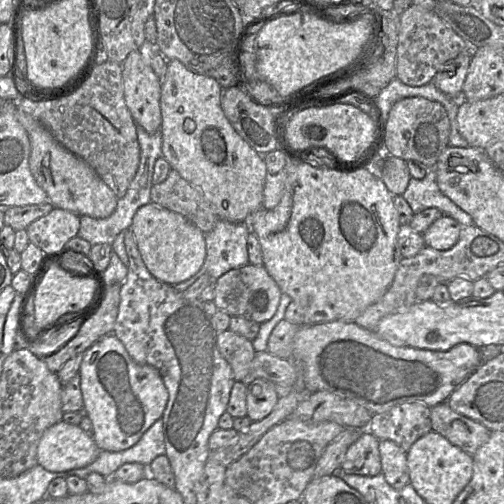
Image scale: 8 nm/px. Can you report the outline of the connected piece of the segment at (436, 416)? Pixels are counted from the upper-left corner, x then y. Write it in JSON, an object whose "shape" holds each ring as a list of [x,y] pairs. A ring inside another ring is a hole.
{"shape":[[[447,401],[432,407],[430,417],[433,431],[472,457],[490,438],[487,427],[453,411]]]}

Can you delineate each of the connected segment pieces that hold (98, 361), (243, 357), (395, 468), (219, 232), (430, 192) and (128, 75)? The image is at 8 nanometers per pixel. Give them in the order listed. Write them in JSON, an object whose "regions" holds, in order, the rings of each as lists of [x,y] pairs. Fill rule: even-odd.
{"regions":[[[[115,335],[104,336],[84,353],[78,373],[84,412],[92,422],[93,439],[101,451],[131,448],[162,417],[169,395],[159,371],[136,363]]],[[[227,330],[218,333],[217,345],[232,369],[235,382],[246,382],[250,378],[251,364],[256,355],[252,342]]],[[[381,440],[379,454],[386,482],[396,490],[405,487],[410,482],[406,452],[393,441]]],[[[220,219],[214,229],[205,234],[206,258],[199,270],[201,276],[209,275],[216,281],[228,271],[250,264],[247,250],[247,238],[250,232],[249,222],[231,223]]],[[[429,168],[423,179],[411,177],[402,197],[408,202],[414,214],[427,208],[437,208],[461,225],[474,225],[472,217],[440,191],[435,168]]],[[[141,48],[131,52],[122,65],[124,99],[136,124],[147,133],[160,130],[160,79],[151,68],[151,52],[155,48]]]]}

